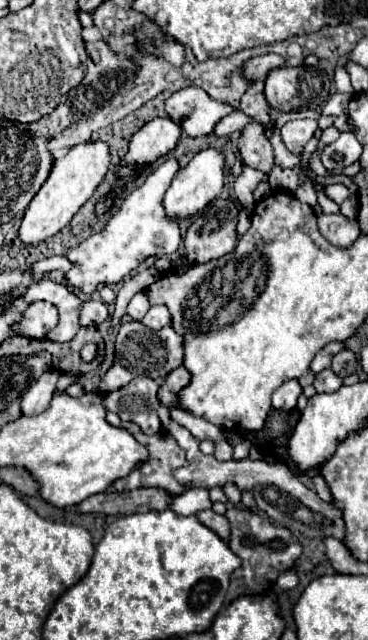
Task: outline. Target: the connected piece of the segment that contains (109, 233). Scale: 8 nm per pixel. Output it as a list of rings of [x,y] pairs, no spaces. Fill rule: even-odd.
[[[173,157],[167,159],[161,167],[157,167],[145,177],[143,185],[139,185],[125,197],[123,205],[113,213],[103,231],[89,235],[79,245],[67,251],[67,259],[73,263],[73,267],[65,275],[69,287],[73,287],[79,293],[91,295],[97,291],[99,285],[121,283],[147,257],[163,257],[173,255],[177,251],[181,243],[179,221],[167,217],[163,209],[165,191],[169,189],[177,171],[179,171],[177,159]]]

